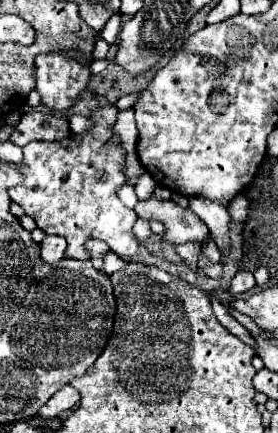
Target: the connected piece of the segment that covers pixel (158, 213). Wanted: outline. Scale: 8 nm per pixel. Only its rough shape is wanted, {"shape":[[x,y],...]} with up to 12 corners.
{"shape":[[150,197],[142,217],[164,223],[162,247],[204,243],[208,225],[190,207]]}

